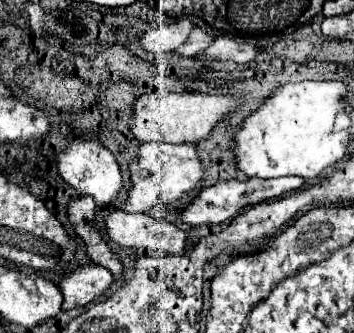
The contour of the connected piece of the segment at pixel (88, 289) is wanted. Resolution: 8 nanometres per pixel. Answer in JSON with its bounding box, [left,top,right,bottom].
[58,264,112,310]

